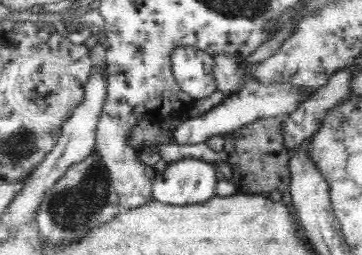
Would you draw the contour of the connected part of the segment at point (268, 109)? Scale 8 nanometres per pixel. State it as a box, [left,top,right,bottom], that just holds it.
[170,80,307,145]

